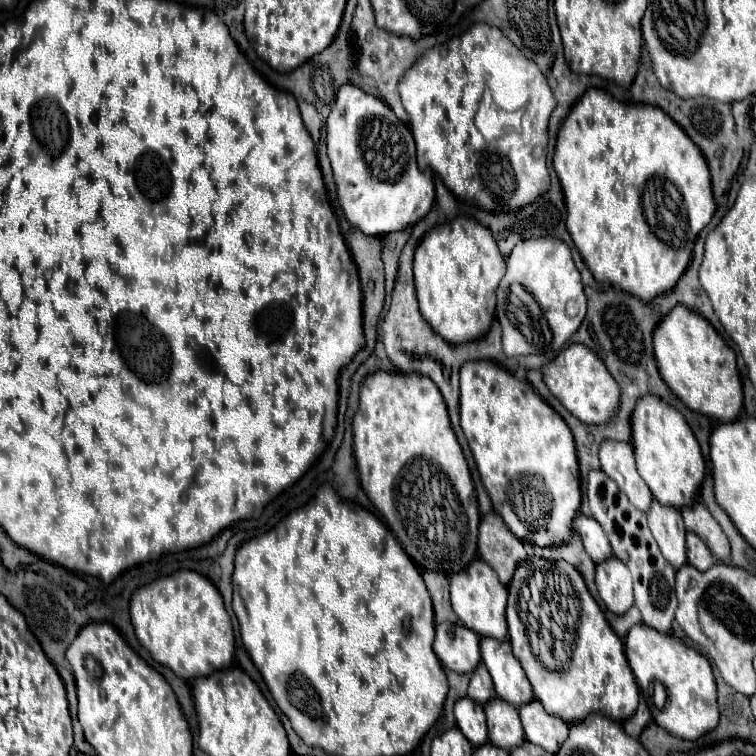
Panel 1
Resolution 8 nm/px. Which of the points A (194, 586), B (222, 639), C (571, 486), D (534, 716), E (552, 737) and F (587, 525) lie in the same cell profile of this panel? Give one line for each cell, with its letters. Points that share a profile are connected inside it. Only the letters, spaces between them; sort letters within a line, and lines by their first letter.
A B
C
D E
F

